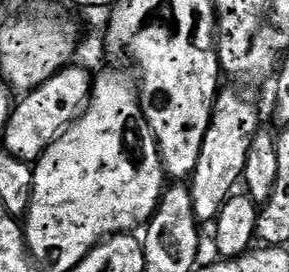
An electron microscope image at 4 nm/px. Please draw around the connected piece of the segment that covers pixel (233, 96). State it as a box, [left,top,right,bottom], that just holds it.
[190,87,261,223]

